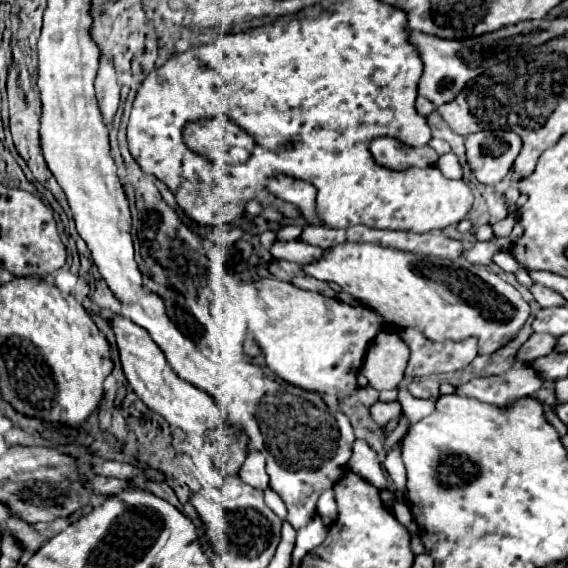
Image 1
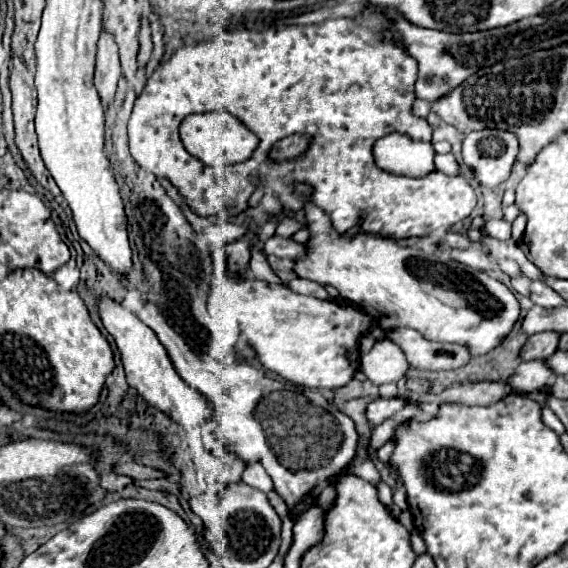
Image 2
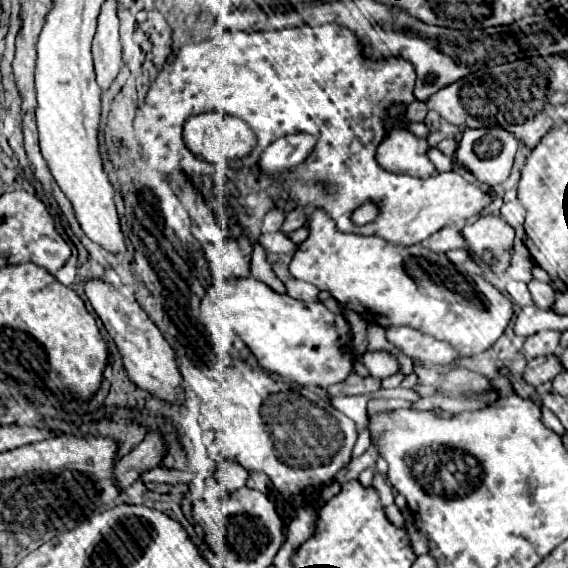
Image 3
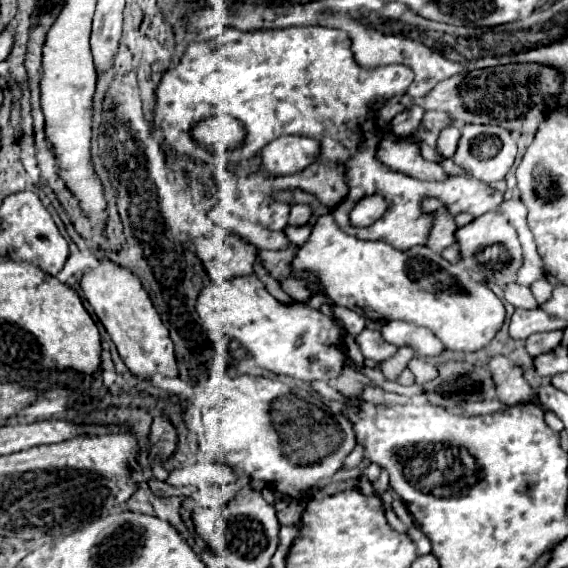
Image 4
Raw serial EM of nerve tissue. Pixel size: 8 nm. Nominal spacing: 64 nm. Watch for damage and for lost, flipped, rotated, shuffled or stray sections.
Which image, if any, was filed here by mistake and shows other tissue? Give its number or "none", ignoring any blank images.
none

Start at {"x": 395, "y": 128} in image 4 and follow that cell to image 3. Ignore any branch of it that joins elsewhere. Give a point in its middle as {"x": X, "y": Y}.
{"x": 416, "y": 113}

